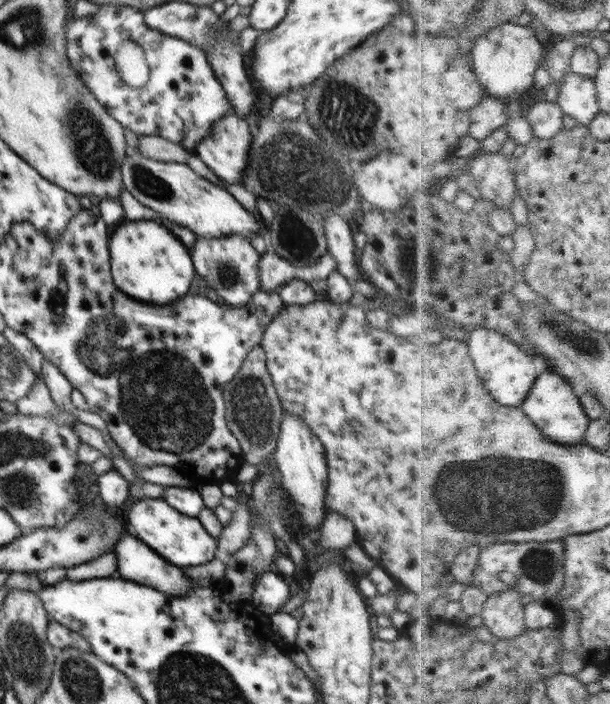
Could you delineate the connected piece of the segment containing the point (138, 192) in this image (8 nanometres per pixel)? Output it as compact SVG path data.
M129 149L122 163L121 173L125 189L140 204L143 204L146 208L151 208L154 212L158 212L160 218L162 218L161 222L169 229L171 224L176 224L176 226L182 226L182 228L189 228L196 237L220 238L224 235L239 234L249 240L251 236L258 234L258 230L260 230L260 224L255 221L254 215L240 205L240 202L229 191L200 177L186 163L152 160L140 155L136 150Z

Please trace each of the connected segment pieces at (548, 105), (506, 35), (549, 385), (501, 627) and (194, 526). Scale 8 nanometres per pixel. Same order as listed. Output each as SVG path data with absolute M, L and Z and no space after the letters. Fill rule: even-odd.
M540 101L528 110L528 119L536 136L551 139L564 129L565 113L559 102Z
M510 21L510 23L498 25L479 38L472 61L488 94L505 101L519 100L523 94L535 86L536 75L545 50L547 46L540 42L534 28L520 26L516 21Z
M548 370L539 376L531 396L523 404L524 410L532 420L538 424L543 432L557 443L565 443L569 446L584 443L587 440L592 418L588 417L586 408L578 394L574 392L566 377L560 375L556 370Z
M519 590L492 593L482 616L484 624L500 639L518 639L524 635L526 625L526 606Z
M142 498L128 512L128 524L144 544L164 557L169 563L185 567L206 564L219 556L217 539L208 534L197 517L186 516L172 508L163 498Z

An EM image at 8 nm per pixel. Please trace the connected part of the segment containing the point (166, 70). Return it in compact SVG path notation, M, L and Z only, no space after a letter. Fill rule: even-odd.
M119 5L99 7L96 15L70 17L67 22L66 48L72 66L99 103L124 128L140 136L165 138L194 153L198 142L209 135L212 125L223 116L234 113L208 57L189 42L150 28L142 11ZM124 41L135 42L144 49L150 78L142 88L126 83L114 66L112 52L116 52Z

